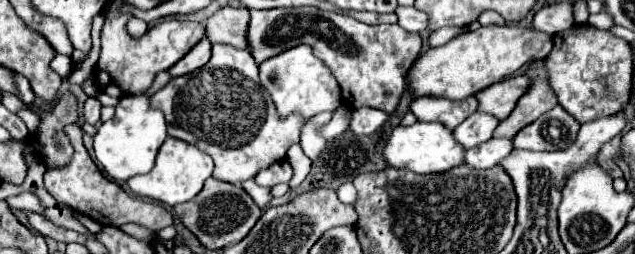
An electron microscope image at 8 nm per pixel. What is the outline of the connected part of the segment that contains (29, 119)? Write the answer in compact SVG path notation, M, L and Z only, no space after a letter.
M26 109L18 113L18 116L26 124L30 134L34 133L37 130L39 124L39 118L35 113Z

